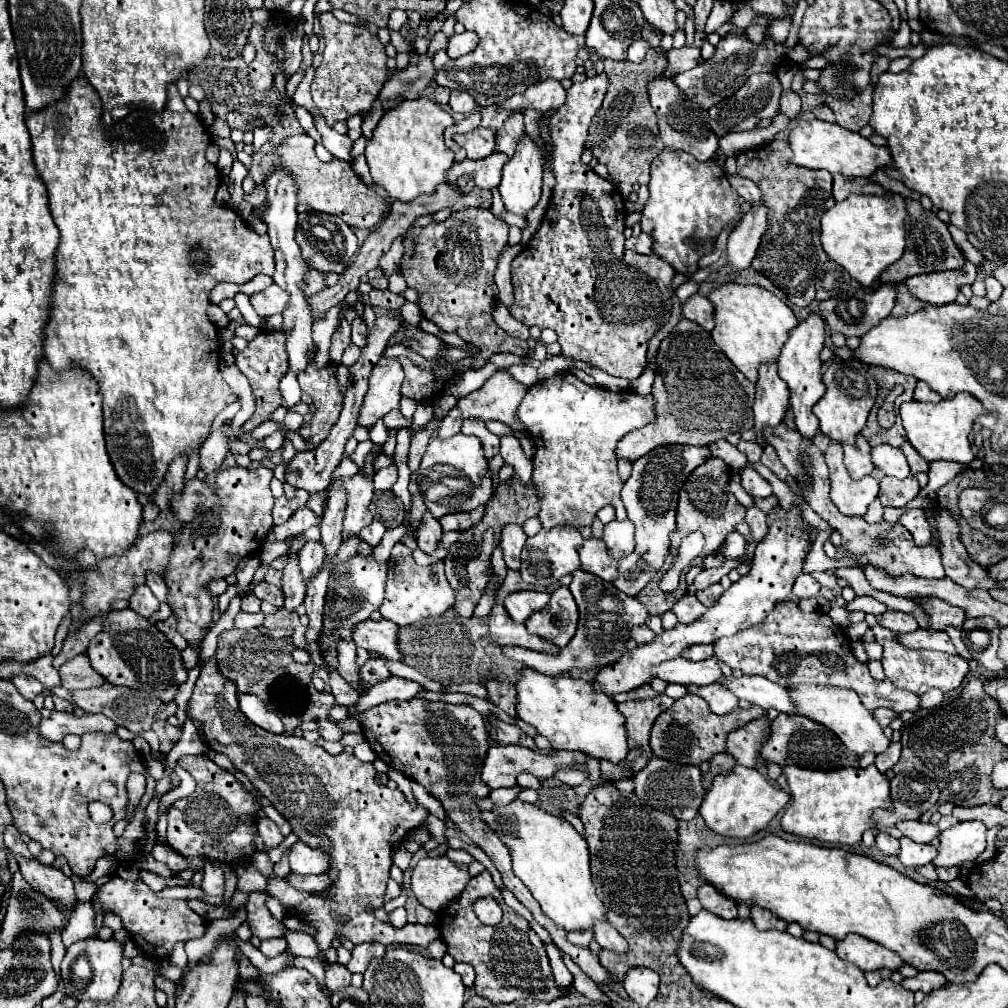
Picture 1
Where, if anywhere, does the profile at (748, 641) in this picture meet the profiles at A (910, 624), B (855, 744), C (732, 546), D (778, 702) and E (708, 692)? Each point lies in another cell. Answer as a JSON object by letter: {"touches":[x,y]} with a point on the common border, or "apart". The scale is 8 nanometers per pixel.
{"A":"apart","B":{"touches":[837,686]},"C":"apart","D":{"touches":[766,678]},"E":"apart"}

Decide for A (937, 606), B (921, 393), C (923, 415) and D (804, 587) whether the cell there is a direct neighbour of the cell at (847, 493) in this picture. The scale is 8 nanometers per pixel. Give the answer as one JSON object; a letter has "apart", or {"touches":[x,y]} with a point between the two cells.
{"A":"apart","B":"apart","C":"apart","D":"apart"}

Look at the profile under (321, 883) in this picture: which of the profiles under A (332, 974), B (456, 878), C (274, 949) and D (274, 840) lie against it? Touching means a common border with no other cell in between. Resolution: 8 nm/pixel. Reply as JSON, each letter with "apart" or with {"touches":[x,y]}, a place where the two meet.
{"A":"apart","B":"apart","C":"apart","D":"apart"}

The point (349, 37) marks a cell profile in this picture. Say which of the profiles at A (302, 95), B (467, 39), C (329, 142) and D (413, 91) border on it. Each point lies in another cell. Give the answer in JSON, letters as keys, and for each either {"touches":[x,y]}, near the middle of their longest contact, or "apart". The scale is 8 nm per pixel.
{"A":{"touches":[311,93]},"B":"apart","C":{"touches":[324,120]},"D":{"touches":[381,89]}}

